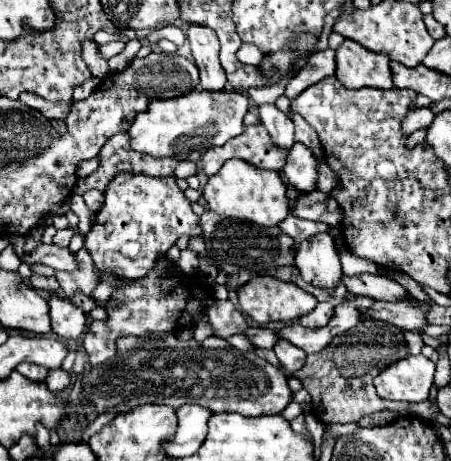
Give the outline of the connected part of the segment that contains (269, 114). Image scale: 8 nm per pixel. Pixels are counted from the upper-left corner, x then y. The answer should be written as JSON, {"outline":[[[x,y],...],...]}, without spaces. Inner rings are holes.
{"outline":[[[263,103],[259,107],[259,117],[265,129],[269,131],[273,145],[277,145],[279,149],[289,149],[291,143],[295,143],[292,119],[283,115],[273,103]]]}

